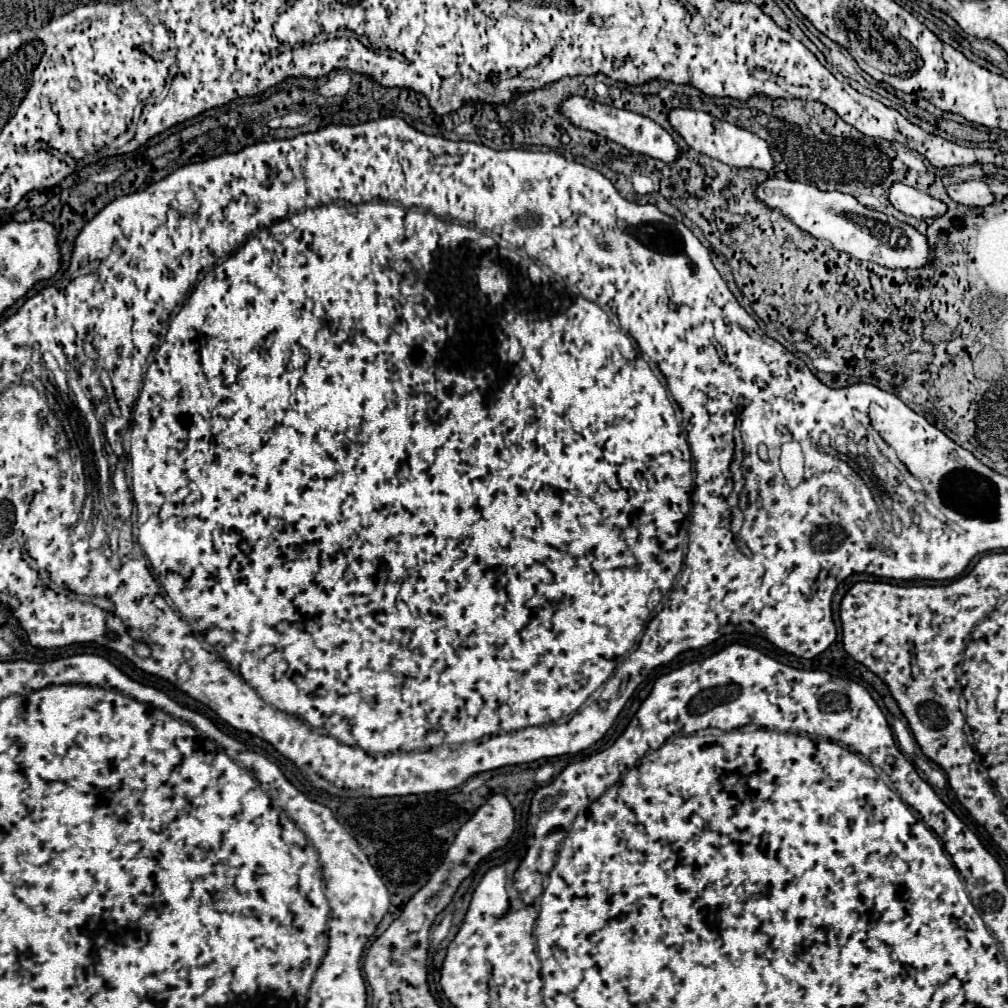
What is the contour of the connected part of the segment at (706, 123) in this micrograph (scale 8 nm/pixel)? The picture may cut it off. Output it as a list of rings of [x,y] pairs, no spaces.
[[[672,108],[668,112],[668,120],[672,124],[672,128],[688,142],[690,148],[716,158],[724,164],[730,166],[738,166],[738,168],[760,168],[760,170],[770,170],[774,166],[774,160],[770,156],[768,144],[754,136],[752,132],[738,128],[734,124],[728,124],[726,120],[714,118],[708,112],[698,112],[698,110],[690,110],[690,108]]]

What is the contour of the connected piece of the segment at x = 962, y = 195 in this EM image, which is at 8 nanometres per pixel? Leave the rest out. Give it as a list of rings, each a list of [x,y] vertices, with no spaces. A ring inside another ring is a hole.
[[[978,180],[950,184],[946,188],[946,192],[954,202],[960,202],[964,206],[988,206],[994,202],[994,196],[992,196],[988,184],[978,182]]]

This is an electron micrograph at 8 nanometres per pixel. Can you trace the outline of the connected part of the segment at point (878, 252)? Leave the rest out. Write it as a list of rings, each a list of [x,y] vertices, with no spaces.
[[[768,178],[756,184],[754,196],[770,210],[782,212],[800,230],[812,234],[822,242],[824,240],[830,242],[836,250],[848,252],[858,260],[876,262],[886,268],[920,268],[932,260],[932,252],[926,242],[926,236],[922,236],[910,224],[896,220],[894,216],[886,216],[880,210],[860,204],[850,194],[842,194],[838,190],[822,192],[816,186],[808,186],[804,182]]]

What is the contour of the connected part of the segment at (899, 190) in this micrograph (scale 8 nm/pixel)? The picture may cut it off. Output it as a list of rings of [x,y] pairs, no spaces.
[[[894,182],[888,190],[888,200],[890,204],[904,212],[906,216],[916,216],[916,218],[934,218],[946,212],[946,204],[934,200],[928,194],[918,192],[916,188],[910,188],[902,182]]]

